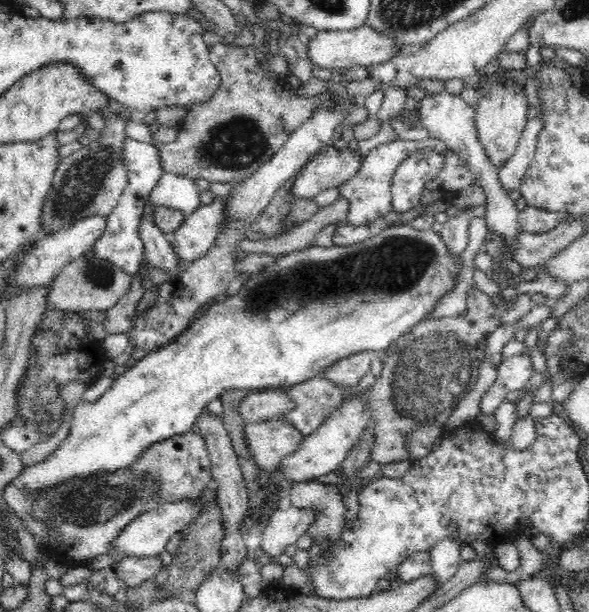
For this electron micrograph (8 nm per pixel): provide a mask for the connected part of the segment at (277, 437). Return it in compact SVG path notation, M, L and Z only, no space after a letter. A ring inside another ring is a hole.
M281 419L245 425L245 439L257 467L272 473L278 470L284 457L302 446L305 438L291 422Z

